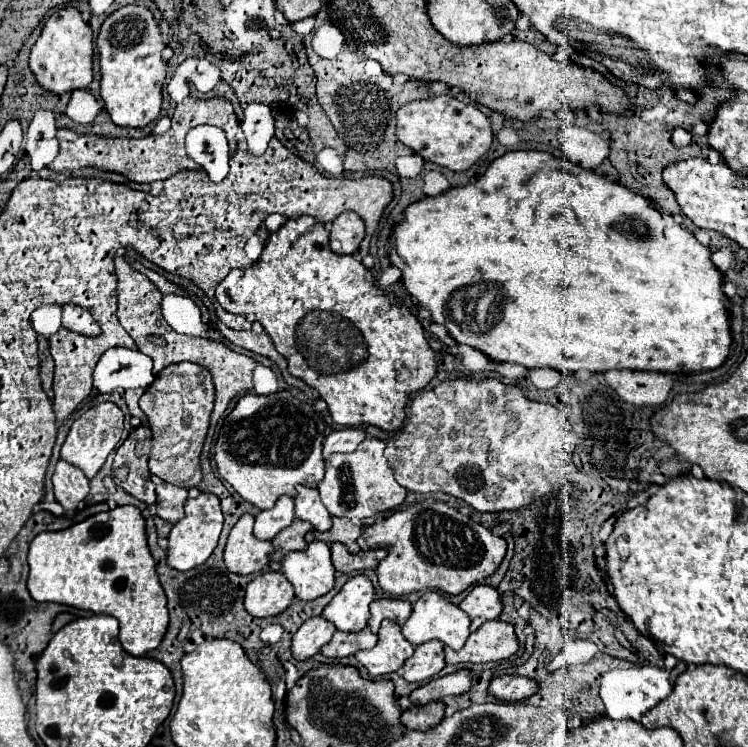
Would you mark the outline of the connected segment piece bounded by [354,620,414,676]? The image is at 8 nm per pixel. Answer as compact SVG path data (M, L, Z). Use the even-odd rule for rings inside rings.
M382 620L378 630L378 644L370 650L360 650L354 656L370 672L370 676L382 676L396 672L412 654L414 646L402 636L400 626L392 620Z

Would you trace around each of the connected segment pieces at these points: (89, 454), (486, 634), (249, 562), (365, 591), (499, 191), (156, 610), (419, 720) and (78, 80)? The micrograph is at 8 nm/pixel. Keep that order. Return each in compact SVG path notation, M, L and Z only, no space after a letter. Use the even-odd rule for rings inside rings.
M102 402L86 410L80 418L76 418L70 426L70 432L66 436L66 442L62 444L60 458L66 462L78 466L88 478L94 478L102 464L106 462L108 454L114 450L114 446L120 442L122 432L124 432L124 414L114 402Z
M492 620L482 624L476 632L472 632L462 650L444 648L446 664L478 664L478 662L494 662L504 660L516 654L518 640L514 634L514 626L502 620Z
M242 514L228 534L224 562L234 574L254 574L268 564L268 554L272 554L272 544L262 542L254 536L254 516Z
M352 576L324 608L322 616L342 632L358 632L368 624L368 606L372 600L372 582L366 576Z
M506 152L496 158L476 184L450 188L438 196L426 196L404 210L404 220L392 232L390 262L402 270L406 290L430 310L432 322L442 324L458 342L472 346L494 362L512 362L526 368L556 368L560 372L606 372L612 368L690 374L714 370L726 360L732 344L728 312L722 304L722 274L710 260L710 248L702 246L692 232L682 230L670 214L658 212L644 196L606 180L602 174L586 170L548 152Z
M116 506L114 510L94 514L66 530L42 532L30 544L28 564L28 590L36 602L58 602L74 606L80 610L90 610L94 614L110 614L120 622L120 644L132 656L142 656L154 650L166 628L168 628L168 610L166 594L156 576L156 562L150 556L146 544L144 518L134 506Z
M430 702L424 706L412 706L402 712L400 720L408 730L428 730L436 726L444 718L444 704L442 702Z
M62 8L46 20L36 44L32 46L30 70L44 90L62 96L78 88L88 88L92 82L92 54L90 26L82 20L82 14L76 8Z

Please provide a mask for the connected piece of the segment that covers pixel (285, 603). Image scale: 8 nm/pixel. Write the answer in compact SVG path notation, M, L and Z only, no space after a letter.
M266 572L256 576L248 588L244 606L256 618L276 616L284 612L294 598L294 588L282 572Z

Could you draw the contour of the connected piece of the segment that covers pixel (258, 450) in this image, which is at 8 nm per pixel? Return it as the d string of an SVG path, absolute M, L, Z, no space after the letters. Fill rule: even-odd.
M288 390L270 396L244 394L222 422L214 460L218 474L240 494L240 498L264 510L272 508L282 494L294 496L298 484L318 486L324 476L322 444L324 422L320 414L294 398Z

